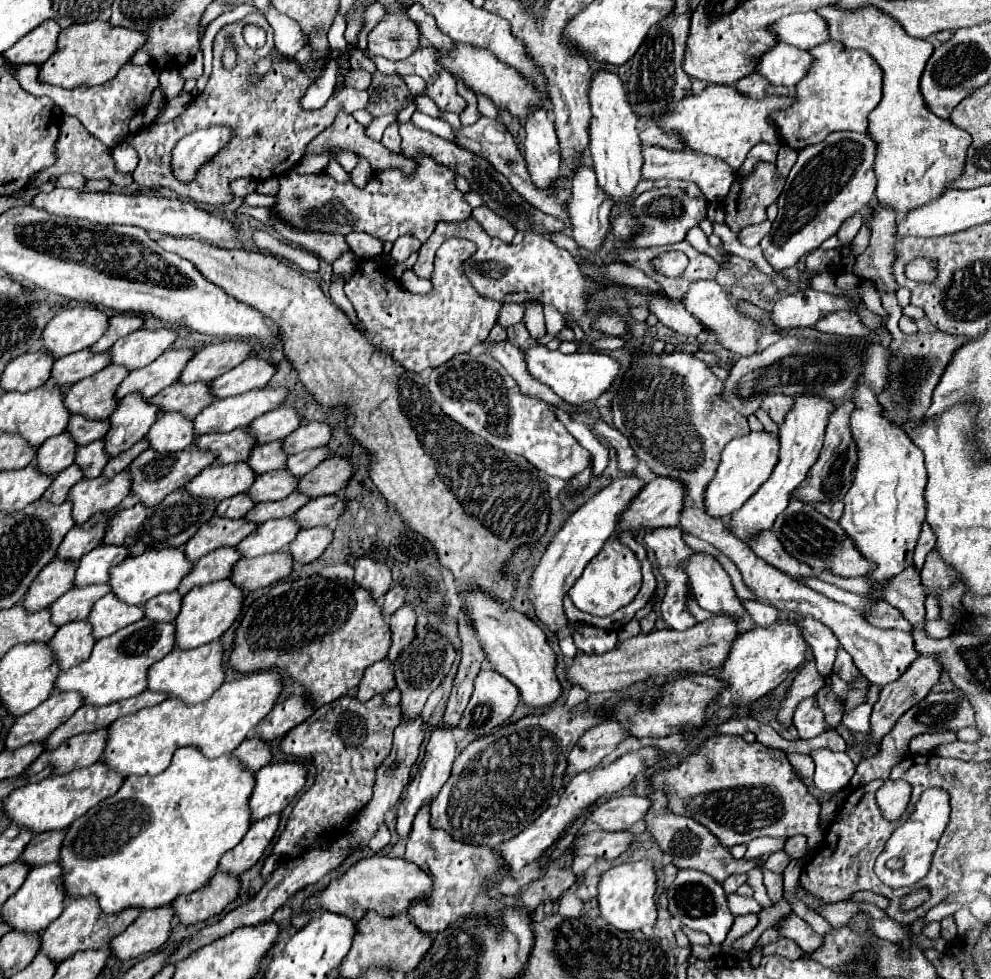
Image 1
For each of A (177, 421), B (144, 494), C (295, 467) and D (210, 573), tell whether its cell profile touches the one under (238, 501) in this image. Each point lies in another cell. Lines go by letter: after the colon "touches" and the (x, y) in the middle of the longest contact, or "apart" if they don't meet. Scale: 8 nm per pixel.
A: apart
B: apart
C: apart
D: apart

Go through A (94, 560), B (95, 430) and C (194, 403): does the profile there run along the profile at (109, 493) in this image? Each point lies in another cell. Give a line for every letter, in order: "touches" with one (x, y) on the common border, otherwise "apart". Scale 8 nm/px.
A: apart
B: apart
C: apart

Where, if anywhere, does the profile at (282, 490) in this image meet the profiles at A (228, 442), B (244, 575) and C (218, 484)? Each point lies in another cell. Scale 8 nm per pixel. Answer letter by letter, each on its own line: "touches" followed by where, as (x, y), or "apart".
A: apart
B: apart
C: touches (251, 484)

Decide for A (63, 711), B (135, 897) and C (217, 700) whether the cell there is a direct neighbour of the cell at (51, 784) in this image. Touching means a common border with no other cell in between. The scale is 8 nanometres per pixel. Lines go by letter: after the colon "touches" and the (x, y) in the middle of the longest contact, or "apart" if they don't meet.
A: apart
B: touches (95, 805)
C: touches (112, 769)

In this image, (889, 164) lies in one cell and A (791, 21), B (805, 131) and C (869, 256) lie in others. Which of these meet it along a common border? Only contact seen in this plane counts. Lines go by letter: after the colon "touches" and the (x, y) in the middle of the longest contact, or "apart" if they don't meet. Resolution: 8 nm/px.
A: touches (824, 22)
B: touches (879, 67)
C: touches (888, 207)

